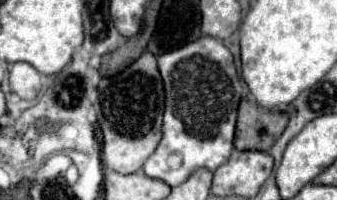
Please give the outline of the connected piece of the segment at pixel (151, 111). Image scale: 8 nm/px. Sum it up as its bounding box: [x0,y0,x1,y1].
[100,52,164,174]

